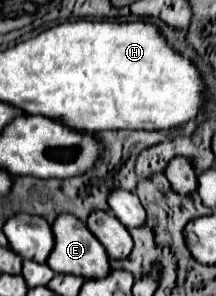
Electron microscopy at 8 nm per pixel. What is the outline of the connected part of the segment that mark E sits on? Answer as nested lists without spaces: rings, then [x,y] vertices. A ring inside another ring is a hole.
[[[65,213],[57,215],[57,219],[51,225],[51,231],[55,237],[55,245],[53,245],[53,253],[47,259],[47,265],[55,273],[73,273],[73,275],[81,275],[83,279],[101,279],[111,271],[105,247],[101,247],[97,237],[93,237],[87,225],[79,221],[75,215],[65,215]]]

